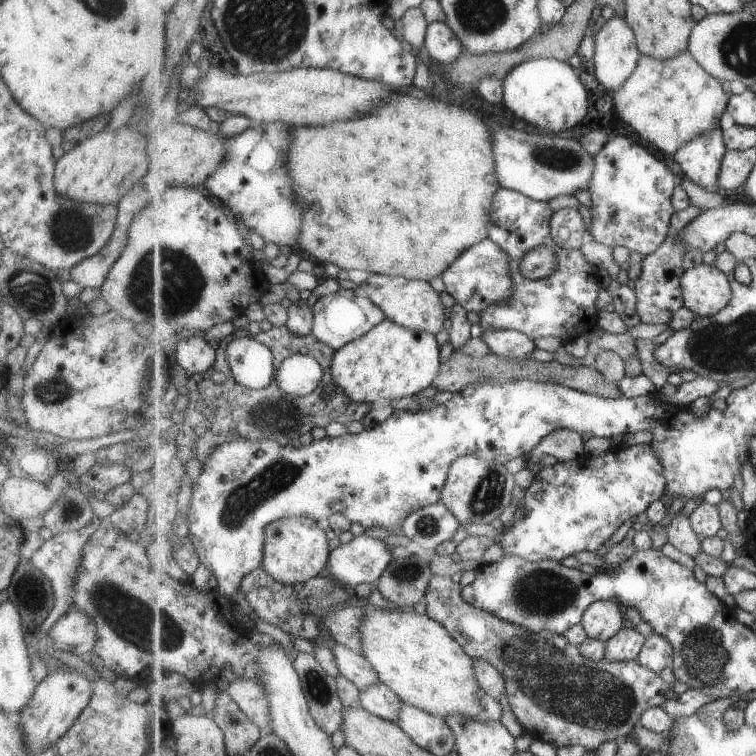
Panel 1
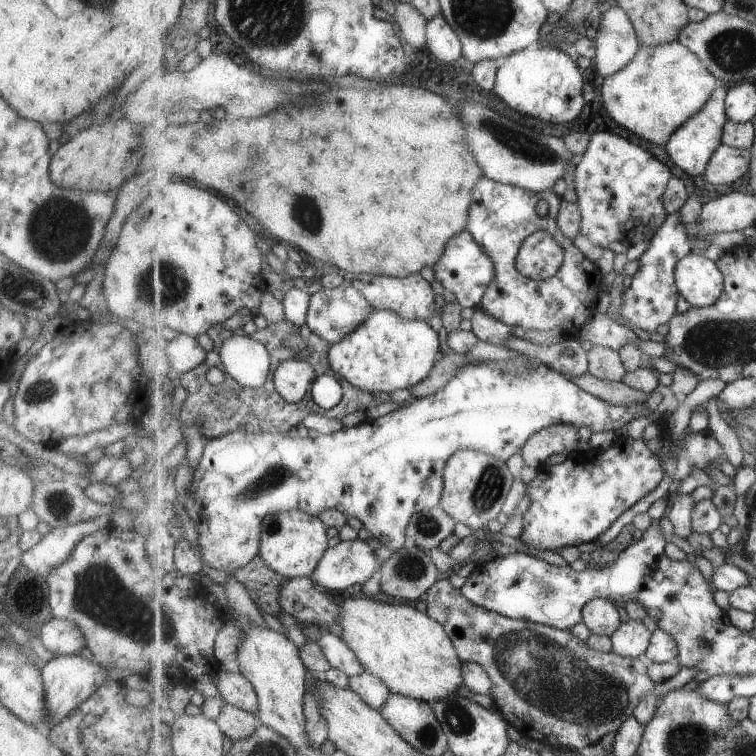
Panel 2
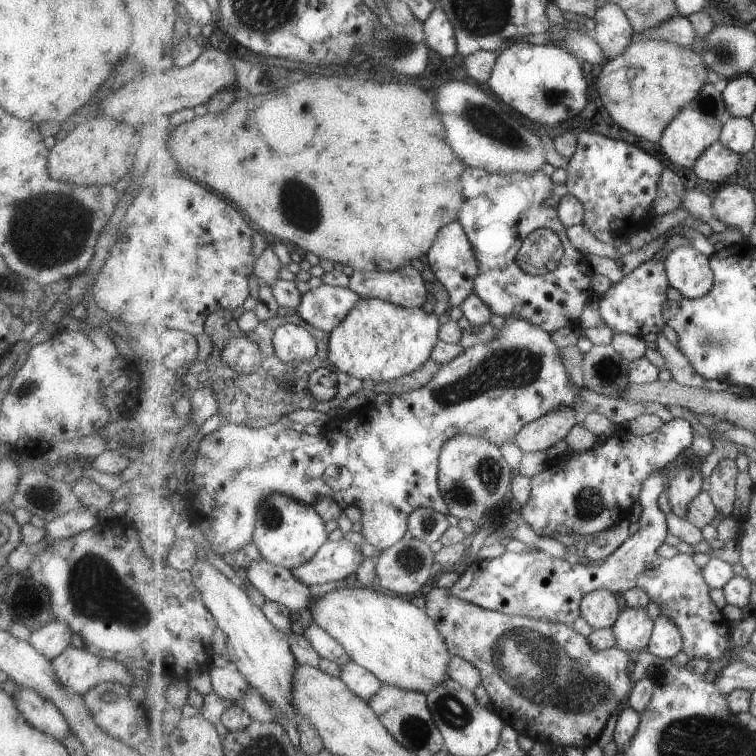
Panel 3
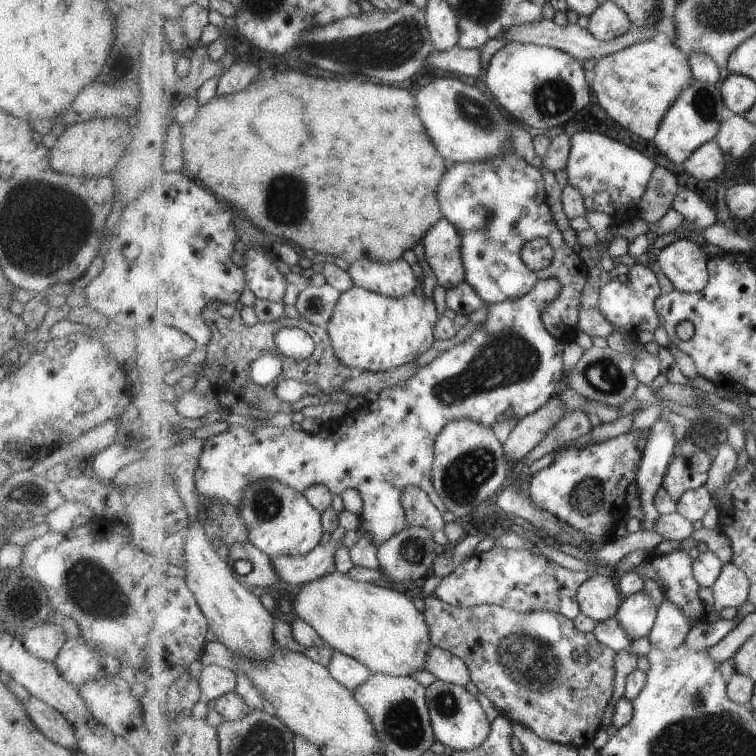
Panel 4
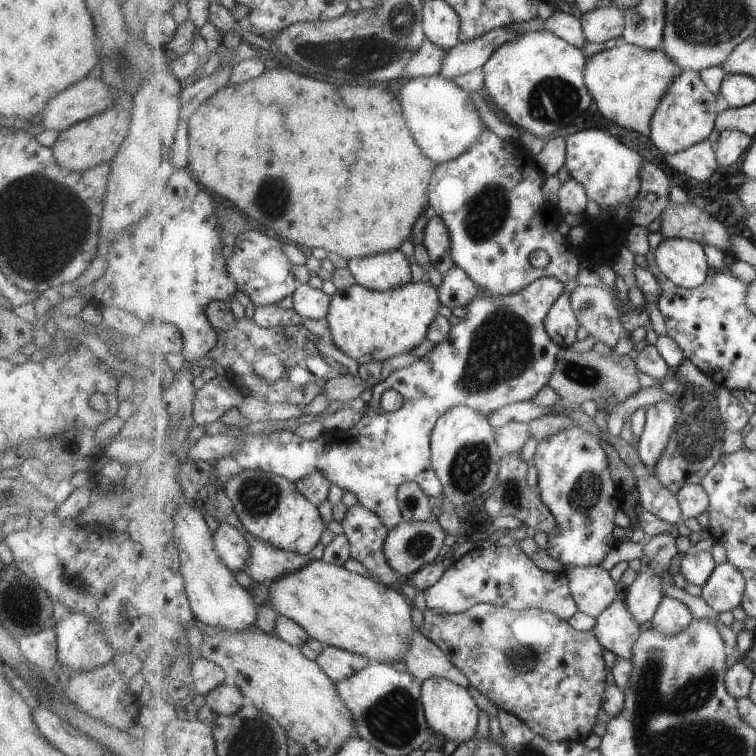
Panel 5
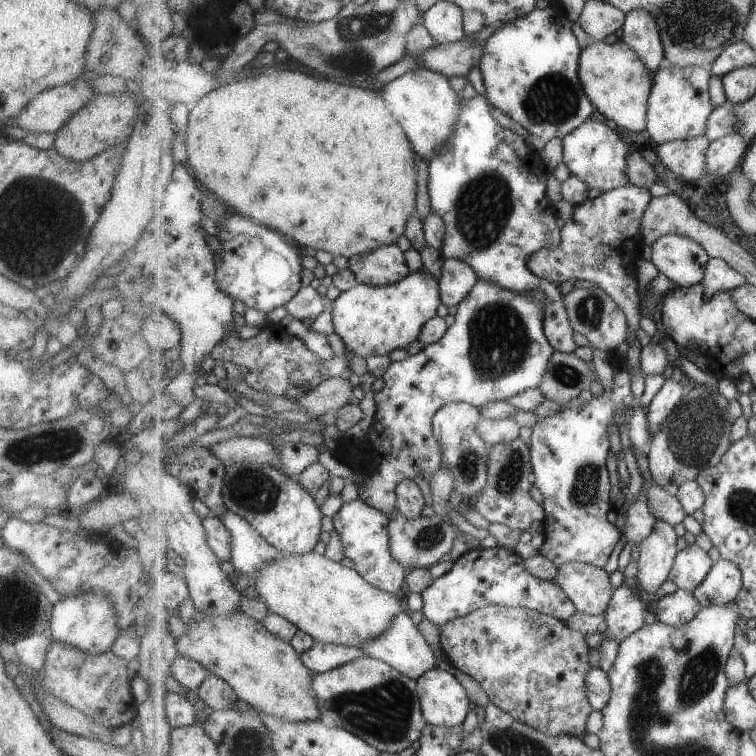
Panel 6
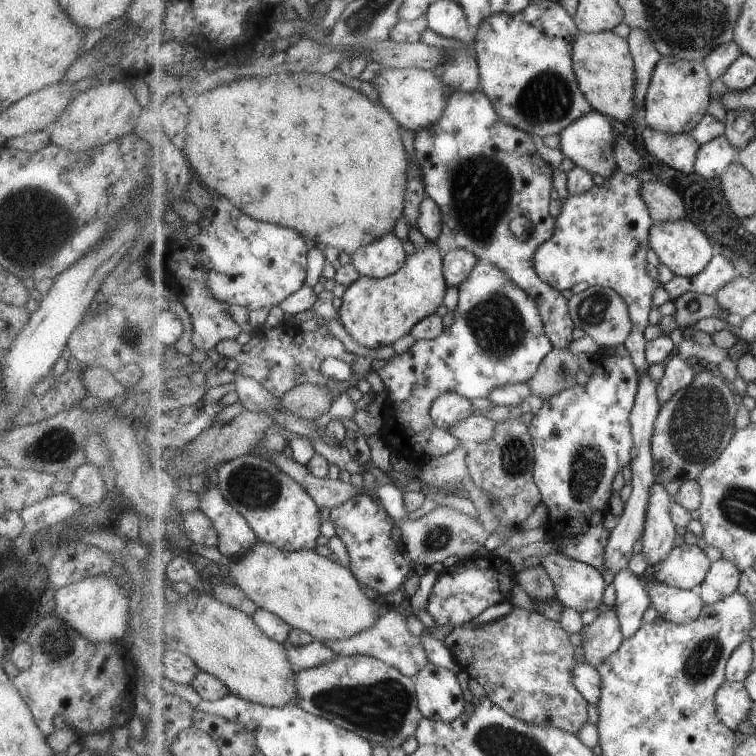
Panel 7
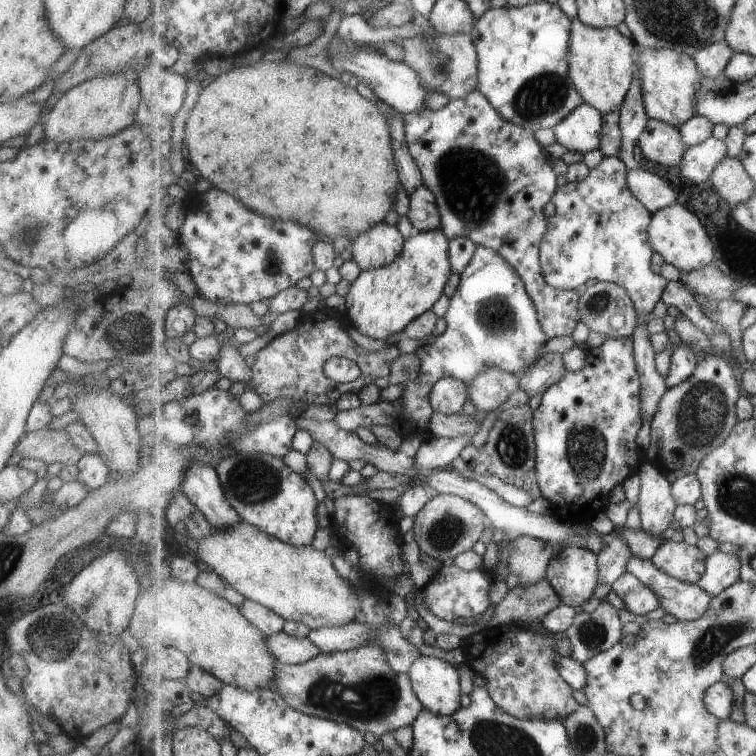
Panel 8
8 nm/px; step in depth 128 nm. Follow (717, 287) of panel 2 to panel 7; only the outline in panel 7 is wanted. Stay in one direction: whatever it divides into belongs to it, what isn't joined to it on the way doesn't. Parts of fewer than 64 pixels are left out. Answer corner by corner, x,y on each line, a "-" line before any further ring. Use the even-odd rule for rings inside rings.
693,221
659,222
650,230
650,245
659,256
659,262
669,266
680,277
696,277
703,272
712,258
719,252
708,237

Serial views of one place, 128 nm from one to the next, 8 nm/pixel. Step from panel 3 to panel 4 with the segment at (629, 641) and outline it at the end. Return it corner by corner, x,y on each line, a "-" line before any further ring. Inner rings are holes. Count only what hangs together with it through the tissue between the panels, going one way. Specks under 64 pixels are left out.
642,589
622,602
616,617
619,624
629,632
629,636
637,640
651,634
659,609
653,598

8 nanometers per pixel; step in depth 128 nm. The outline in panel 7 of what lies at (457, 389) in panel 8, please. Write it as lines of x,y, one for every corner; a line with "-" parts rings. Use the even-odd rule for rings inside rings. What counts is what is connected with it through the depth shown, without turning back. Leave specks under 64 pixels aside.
457,392
441,394
441,398
437,398
437,402
433,402
430,412
433,427
444,434
449,434
449,430
453,430
453,426
471,418
475,408
472,400

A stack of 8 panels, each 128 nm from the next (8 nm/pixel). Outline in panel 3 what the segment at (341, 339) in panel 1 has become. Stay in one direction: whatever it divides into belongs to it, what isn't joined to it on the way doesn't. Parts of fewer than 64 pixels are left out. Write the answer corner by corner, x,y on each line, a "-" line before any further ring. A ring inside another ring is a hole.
324,283
303,293
297,312
305,322
331,334
333,330
337,330
337,326
341,326
341,322
349,316
357,302
361,302
361,296
351,290
350,286
343,288

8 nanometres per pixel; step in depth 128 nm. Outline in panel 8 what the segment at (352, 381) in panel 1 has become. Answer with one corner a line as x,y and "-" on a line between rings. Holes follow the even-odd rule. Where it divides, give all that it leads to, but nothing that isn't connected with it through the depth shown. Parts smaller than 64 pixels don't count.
442,228
414,231
406,240
404,252
395,262
366,270
351,283
345,296
345,318
357,331
371,338
386,340
388,336
403,332
443,296
453,273
449,252
450,240

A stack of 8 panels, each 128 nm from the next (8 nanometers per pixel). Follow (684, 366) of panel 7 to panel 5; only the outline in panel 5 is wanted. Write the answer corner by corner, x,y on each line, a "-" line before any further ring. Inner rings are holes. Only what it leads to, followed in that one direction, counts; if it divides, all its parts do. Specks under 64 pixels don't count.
679,395
672,396
676,401
659,401
646,410
644,430
640,436
637,446
640,460
655,474
657,462
663,456
663,450
667,448
673,432
675,432
677,421
677,404
681,405

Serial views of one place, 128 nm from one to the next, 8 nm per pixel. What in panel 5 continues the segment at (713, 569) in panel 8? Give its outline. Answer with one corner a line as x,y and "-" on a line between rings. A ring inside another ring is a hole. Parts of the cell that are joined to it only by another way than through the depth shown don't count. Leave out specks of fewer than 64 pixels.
729,562
719,563
715,572
711,574
711,578
707,580
707,584
702,586
702,598
710,605
717,613
733,610
738,604
743,604
745,598
746,580
745,576
739,568

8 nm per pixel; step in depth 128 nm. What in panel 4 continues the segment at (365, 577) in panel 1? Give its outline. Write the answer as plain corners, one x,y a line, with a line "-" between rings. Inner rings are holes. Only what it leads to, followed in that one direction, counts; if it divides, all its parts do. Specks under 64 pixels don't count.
329,540
328,543
317,545
309,554
303,556
294,554
271,556
271,564
281,581
302,587
336,571
335,550
341,544
342,540

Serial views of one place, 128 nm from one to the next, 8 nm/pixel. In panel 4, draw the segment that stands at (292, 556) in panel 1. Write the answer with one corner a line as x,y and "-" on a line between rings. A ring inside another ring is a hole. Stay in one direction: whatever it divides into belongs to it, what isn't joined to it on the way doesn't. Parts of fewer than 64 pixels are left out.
264,478
253,481
245,490
245,506
241,508
241,516
245,519
251,542
269,556
295,556
309,554
319,545
323,538
321,511
308,501
308,498
279,481

